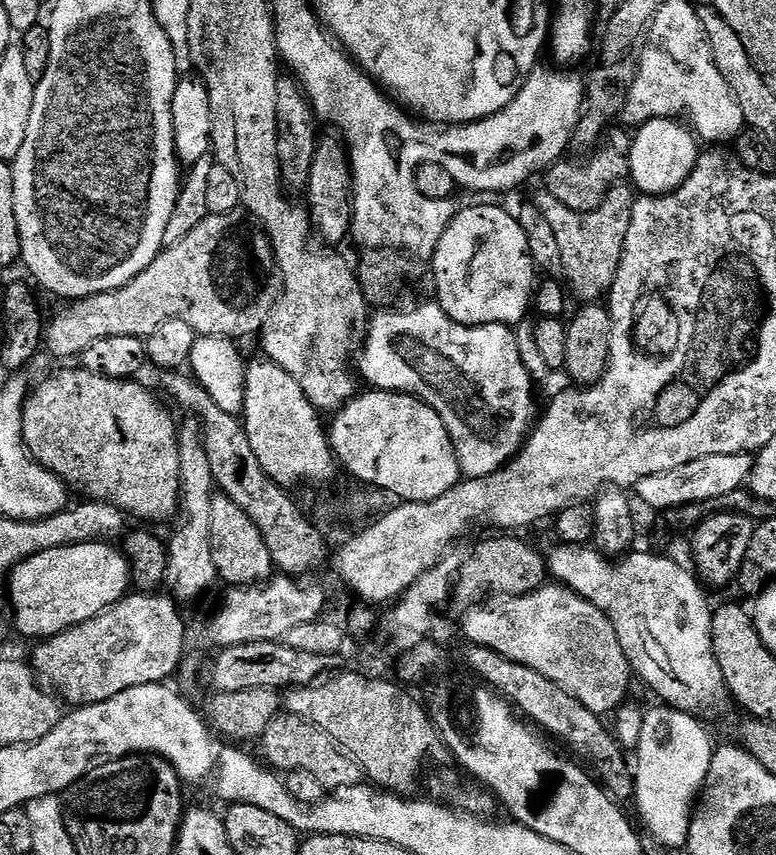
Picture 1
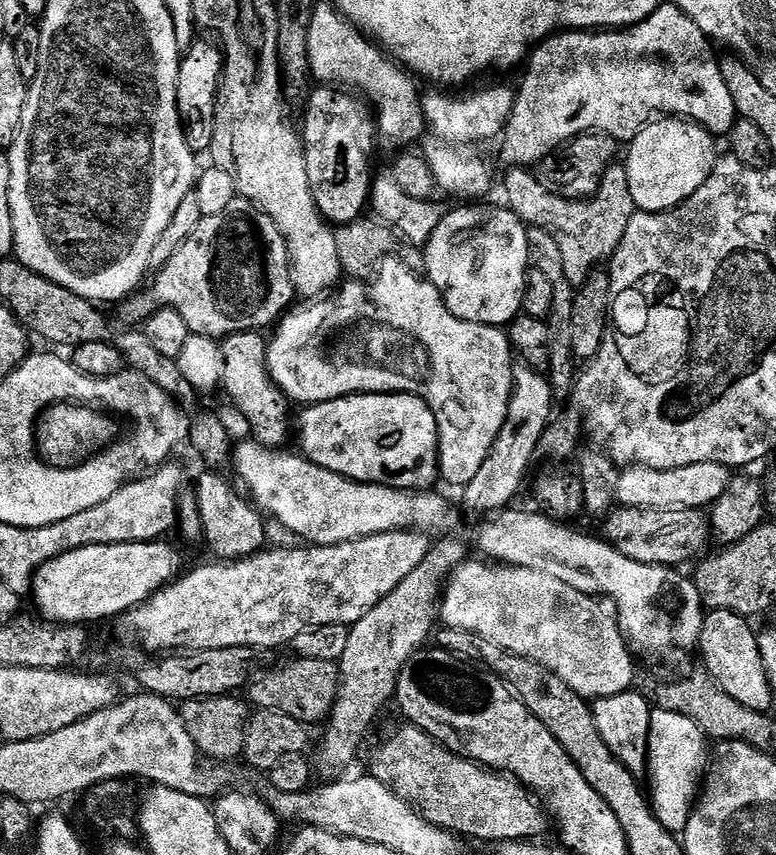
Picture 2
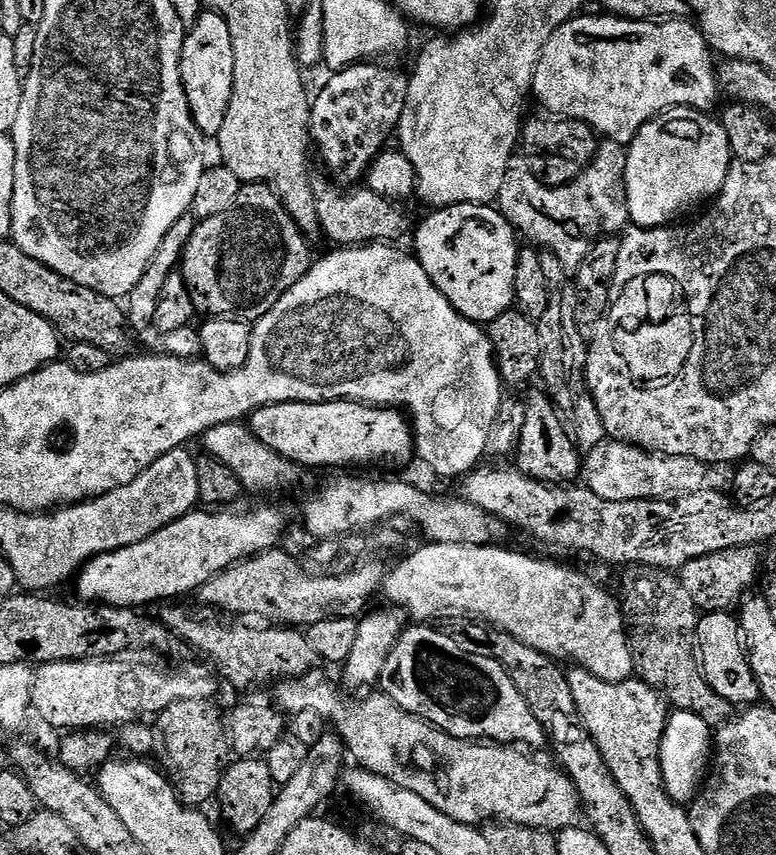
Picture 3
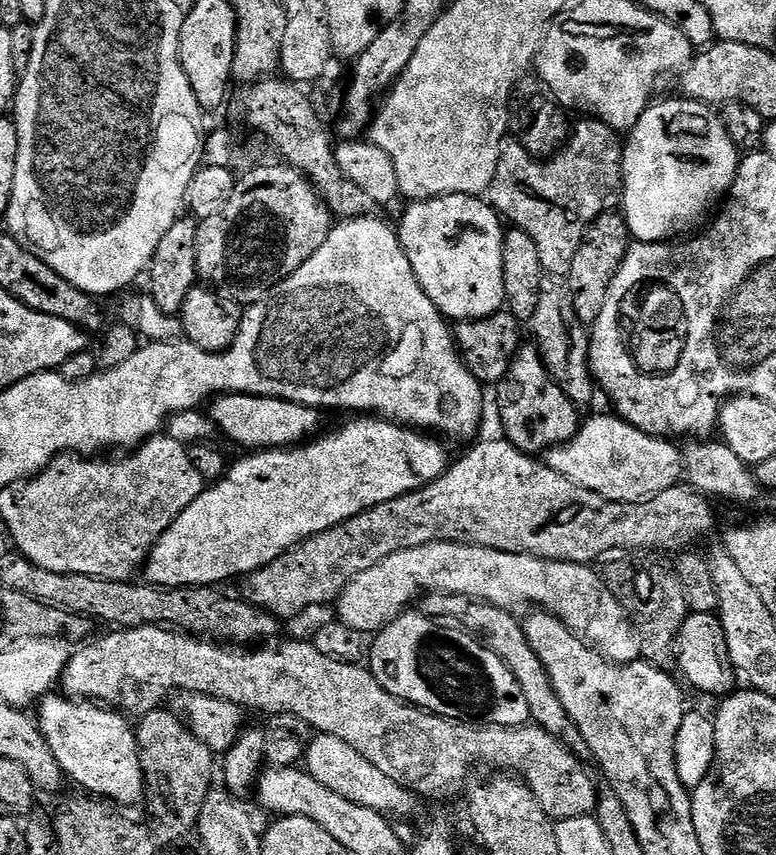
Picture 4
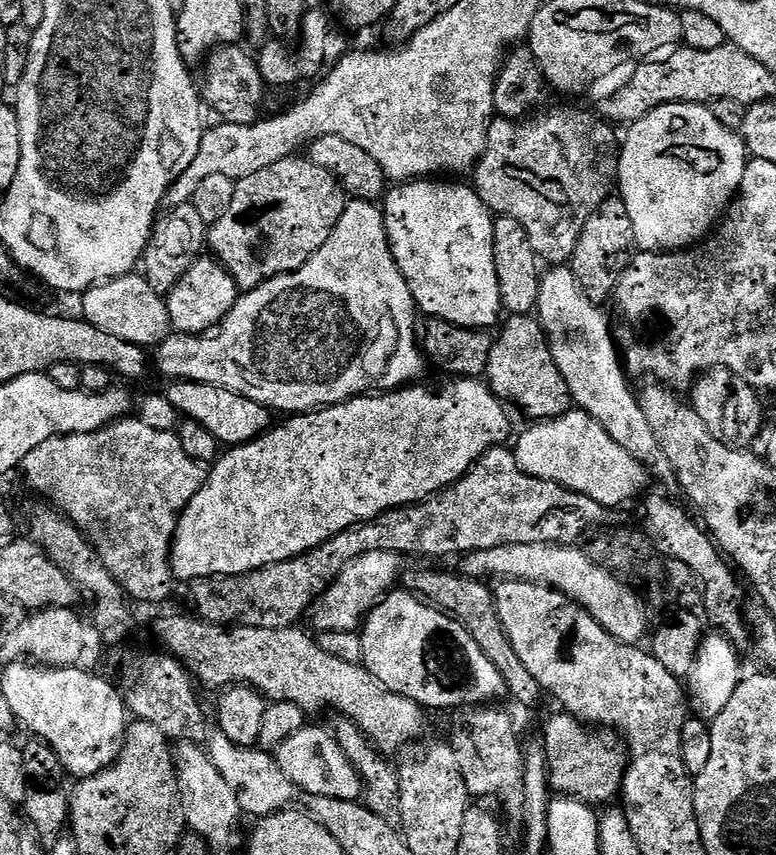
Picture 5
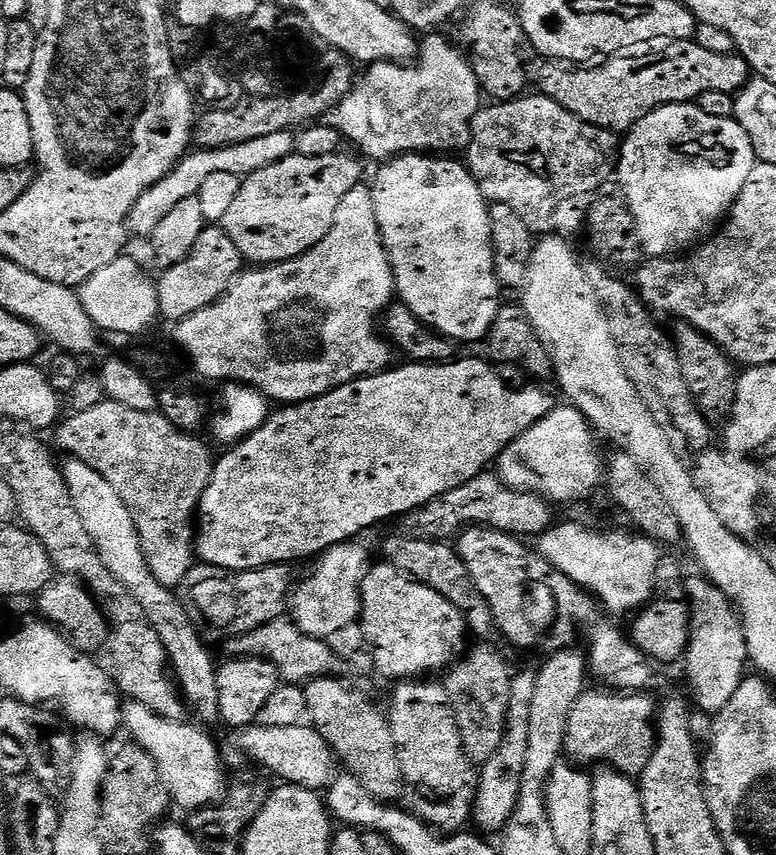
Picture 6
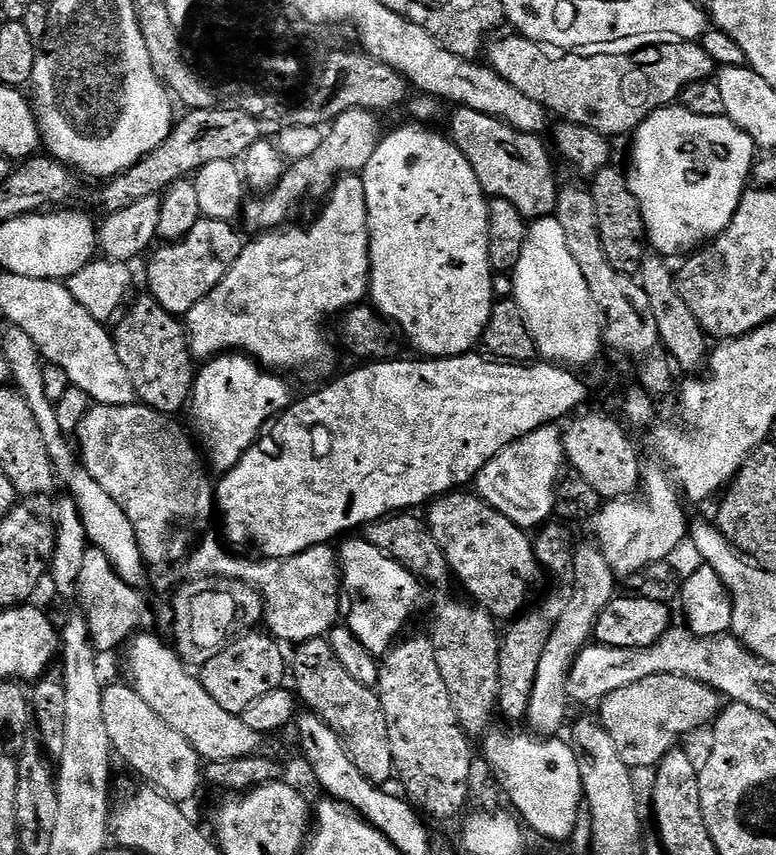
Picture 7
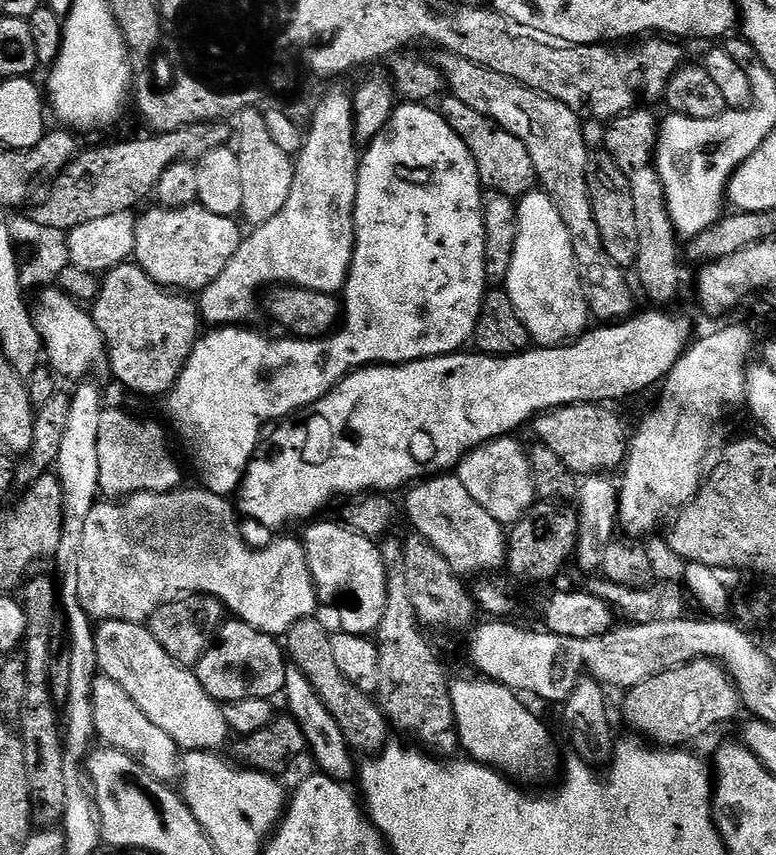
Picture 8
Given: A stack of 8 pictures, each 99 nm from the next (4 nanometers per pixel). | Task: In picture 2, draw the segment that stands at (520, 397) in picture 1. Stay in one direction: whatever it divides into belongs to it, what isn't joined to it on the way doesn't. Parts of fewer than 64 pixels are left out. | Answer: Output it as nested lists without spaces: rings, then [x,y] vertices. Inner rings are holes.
[[[399,258],[383,260],[369,280],[352,278],[347,282],[341,283],[335,289],[334,294],[313,299],[311,302],[304,302],[301,308],[299,306],[293,307],[285,312],[279,323],[275,325],[274,331],[271,333],[271,335],[273,334],[272,340],[270,336],[270,339],[267,341],[268,372],[272,375],[273,382],[284,391],[289,401],[296,403],[297,400],[297,405],[300,406],[321,404],[327,400],[337,400],[340,396],[354,396],[366,392],[387,392],[389,394],[421,396],[423,400],[428,401],[430,410],[436,419],[438,434],[440,435],[439,479],[441,481],[445,480],[448,484],[453,484],[456,490],[463,489],[464,485],[472,481],[474,474],[478,474],[478,470],[482,470],[482,462],[486,462],[486,458],[494,446],[494,440],[498,438],[498,434],[506,422],[506,414],[510,406],[510,398],[512,397],[512,366],[514,363],[514,349],[509,333],[500,326],[466,322],[454,314],[450,314],[450,310],[444,304],[439,290],[432,284],[432,281],[425,278],[421,273],[412,271]]]

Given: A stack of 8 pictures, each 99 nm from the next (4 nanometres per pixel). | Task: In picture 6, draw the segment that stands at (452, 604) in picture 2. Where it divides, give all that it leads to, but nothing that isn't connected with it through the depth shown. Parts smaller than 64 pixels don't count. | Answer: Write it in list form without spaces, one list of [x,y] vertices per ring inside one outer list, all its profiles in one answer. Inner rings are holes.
[[[575,522],[557,523],[538,537],[538,555],[541,560],[552,565],[556,571],[583,588],[591,594],[608,612],[635,613],[653,599],[656,583],[654,582],[654,570],[658,566],[662,555],[661,545],[655,540],[643,534],[631,534],[623,536],[620,532],[612,532],[607,536],[607,531],[588,531]],[[345,542],[329,548],[315,561],[312,573],[295,585],[290,596],[290,620],[302,634],[327,638],[342,626],[357,623],[360,618],[360,587],[370,567],[368,552],[360,542]]]

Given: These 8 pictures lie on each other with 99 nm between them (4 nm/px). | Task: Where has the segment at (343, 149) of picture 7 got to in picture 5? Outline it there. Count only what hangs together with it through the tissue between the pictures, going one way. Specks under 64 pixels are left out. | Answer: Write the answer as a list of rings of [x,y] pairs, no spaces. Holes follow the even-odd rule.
[[[287,156],[282,162],[274,162],[274,166],[266,166],[266,170],[258,170],[258,174],[250,174],[250,178],[236,181],[234,199],[226,214],[208,229],[207,247],[234,278],[237,288],[256,288],[275,276],[285,276],[302,267],[330,238],[342,218],[345,203],[346,193],[330,170],[314,166],[307,158]]]

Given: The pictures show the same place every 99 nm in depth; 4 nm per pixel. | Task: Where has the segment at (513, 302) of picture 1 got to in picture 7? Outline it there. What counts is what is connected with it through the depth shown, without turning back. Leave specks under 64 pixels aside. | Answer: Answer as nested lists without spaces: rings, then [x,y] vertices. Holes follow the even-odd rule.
[[[407,122],[401,128],[396,128],[392,133],[385,135],[380,141],[378,150],[366,162],[362,179],[366,186],[366,214],[368,215],[368,237],[370,238],[370,262],[372,272],[368,275],[368,296],[371,307],[379,315],[391,322],[397,329],[404,331],[404,336],[417,348],[419,355],[424,358],[443,358],[446,356],[467,356],[473,351],[475,344],[479,345],[484,338],[484,331],[490,322],[490,314],[494,297],[492,297],[492,263],[490,262],[490,246],[488,245],[488,201],[489,197],[482,190],[470,162],[452,143],[447,135],[439,136],[431,132],[431,127],[420,122]]]

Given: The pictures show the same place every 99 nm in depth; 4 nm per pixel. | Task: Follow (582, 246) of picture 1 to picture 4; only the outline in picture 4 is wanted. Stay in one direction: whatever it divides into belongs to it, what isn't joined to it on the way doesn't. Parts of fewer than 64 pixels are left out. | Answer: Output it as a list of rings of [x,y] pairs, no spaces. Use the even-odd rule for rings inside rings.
[[[584,118],[581,121],[577,128],[575,125],[571,129],[564,147],[556,155],[547,158],[533,158],[519,140],[509,139],[502,146],[498,170],[494,170],[494,182],[490,182],[486,193],[487,203],[509,225],[526,230],[526,234],[534,238],[534,246],[538,246],[538,258],[542,258],[542,266],[549,277],[567,277],[570,262],[574,262],[574,254],[586,230],[599,216],[613,211],[621,203],[624,191],[624,144],[621,133],[600,120]]]

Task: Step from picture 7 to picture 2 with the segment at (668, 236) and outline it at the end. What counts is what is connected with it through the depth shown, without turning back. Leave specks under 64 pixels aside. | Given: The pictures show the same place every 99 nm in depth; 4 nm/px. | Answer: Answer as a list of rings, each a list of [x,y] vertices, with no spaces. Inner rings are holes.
[[[660,118],[643,128],[627,145],[630,194],[634,194],[637,209],[641,212],[668,212],[686,202],[686,198],[710,178],[710,170],[718,159],[715,143],[711,132],[683,118]]]

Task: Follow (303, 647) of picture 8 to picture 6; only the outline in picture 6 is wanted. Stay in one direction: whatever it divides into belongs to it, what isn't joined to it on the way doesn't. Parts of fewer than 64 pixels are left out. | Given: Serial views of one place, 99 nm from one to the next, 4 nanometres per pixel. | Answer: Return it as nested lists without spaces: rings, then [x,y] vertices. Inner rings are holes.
[[[334,676],[309,681],[304,693],[309,723],[321,734],[333,755],[339,761],[343,760],[343,767],[375,800],[387,804],[399,801],[403,795],[401,767],[385,713],[334,679]]]

